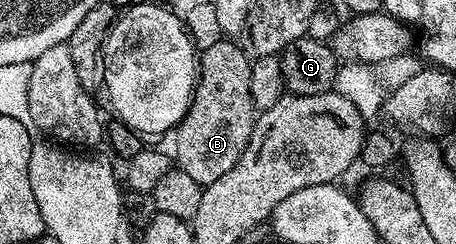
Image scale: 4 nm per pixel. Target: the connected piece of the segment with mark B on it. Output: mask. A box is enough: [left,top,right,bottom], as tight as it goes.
[174,39,258,187]

